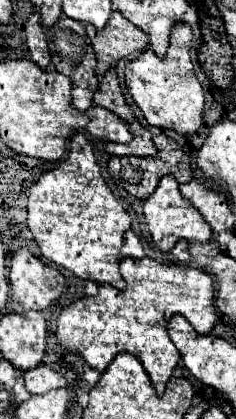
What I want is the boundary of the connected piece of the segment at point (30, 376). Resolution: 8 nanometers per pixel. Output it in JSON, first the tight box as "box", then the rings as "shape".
{"box":[25,365,67,395],"shape":[[[39,365],[31,371],[25,371],[25,387],[31,395],[39,395],[39,393],[47,393],[51,389],[67,387],[67,381],[61,373],[51,371],[45,365]]]}

